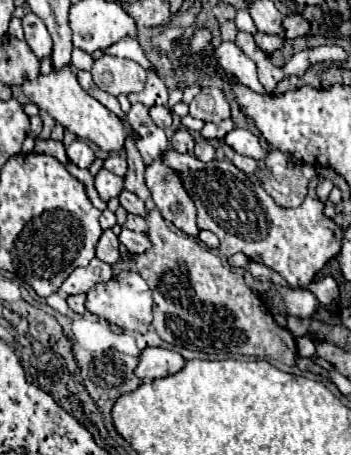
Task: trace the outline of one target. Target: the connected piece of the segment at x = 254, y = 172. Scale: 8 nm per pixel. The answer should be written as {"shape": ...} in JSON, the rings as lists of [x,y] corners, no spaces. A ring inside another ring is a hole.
{"shape":[[[227,144],[221,146],[225,156],[239,168],[243,170],[247,176],[255,176],[261,186],[267,190],[267,194],[279,204],[279,206],[285,206],[285,208],[291,208],[291,206],[299,206],[303,202],[303,198],[307,196],[307,182],[317,176],[315,172],[315,166],[311,164],[305,164],[305,162],[299,162],[299,160],[293,160],[287,156],[285,153],[273,150],[268,153],[266,160],[253,160],[249,156],[241,156],[237,154],[233,148],[229,148]]]}

